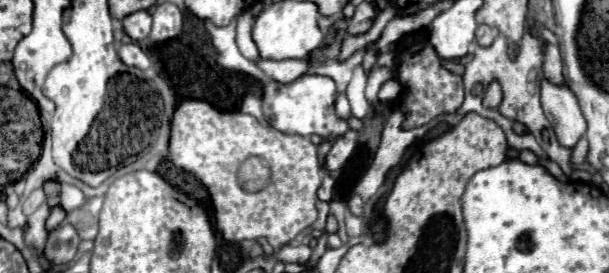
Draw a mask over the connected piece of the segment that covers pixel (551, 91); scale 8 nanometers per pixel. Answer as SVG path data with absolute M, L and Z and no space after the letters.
M548 79L540 81L540 93L544 115L548 117L560 145L572 149L586 131L586 119L576 95L564 83L556 85Z

